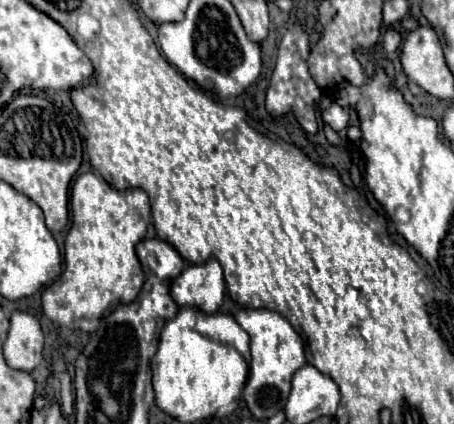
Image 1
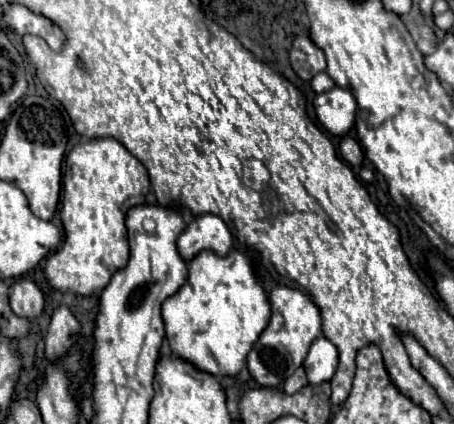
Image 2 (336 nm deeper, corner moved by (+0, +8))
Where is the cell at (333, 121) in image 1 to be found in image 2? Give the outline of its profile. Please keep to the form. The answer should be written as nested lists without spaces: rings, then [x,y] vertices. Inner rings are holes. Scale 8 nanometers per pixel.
[[[332,88],[330,92],[318,94],[314,100],[316,116],[320,124],[334,136],[344,136],[354,124],[356,100],[350,90]]]

